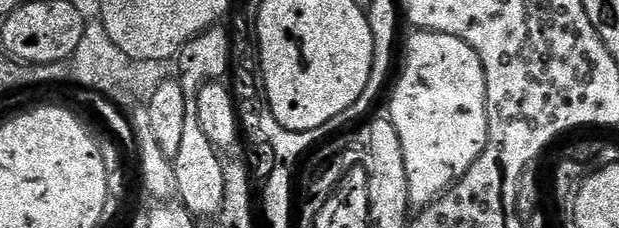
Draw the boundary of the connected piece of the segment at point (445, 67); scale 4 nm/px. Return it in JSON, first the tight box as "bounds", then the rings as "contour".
{"bounds":[388,33,490,210],"contour":[[[415,33],[406,44],[406,65],[390,96],[388,119],[396,126],[404,149],[408,198],[415,209],[421,210],[468,174],[490,139],[484,66],[476,50],[452,34]]]}

